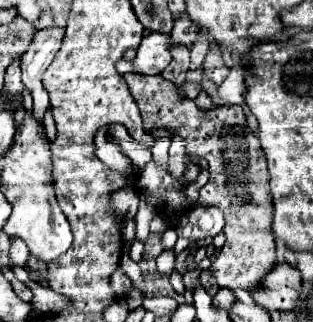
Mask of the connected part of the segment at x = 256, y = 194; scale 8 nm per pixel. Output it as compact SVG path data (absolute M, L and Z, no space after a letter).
M134 74L134 100L142 104L142 108L152 108L152 118L160 118L158 128L166 128L170 132L176 132L182 140L192 146L194 156L204 156L210 164L210 180L200 190L198 204L202 206L218 206L226 214L226 244L222 246L220 254L214 258L214 268L210 266L210 272L216 276L218 284L222 288L244 288L248 292L254 292L258 288L260 278L272 268L276 260L276 246L274 246L274 234L272 234L272 202L268 198L268 168L266 168L266 156L260 148L260 140L250 132L246 124L246 116L242 106L218 106L214 110L200 110L194 100L186 98L180 100L176 88L172 82L164 80L162 76L140 76Z

